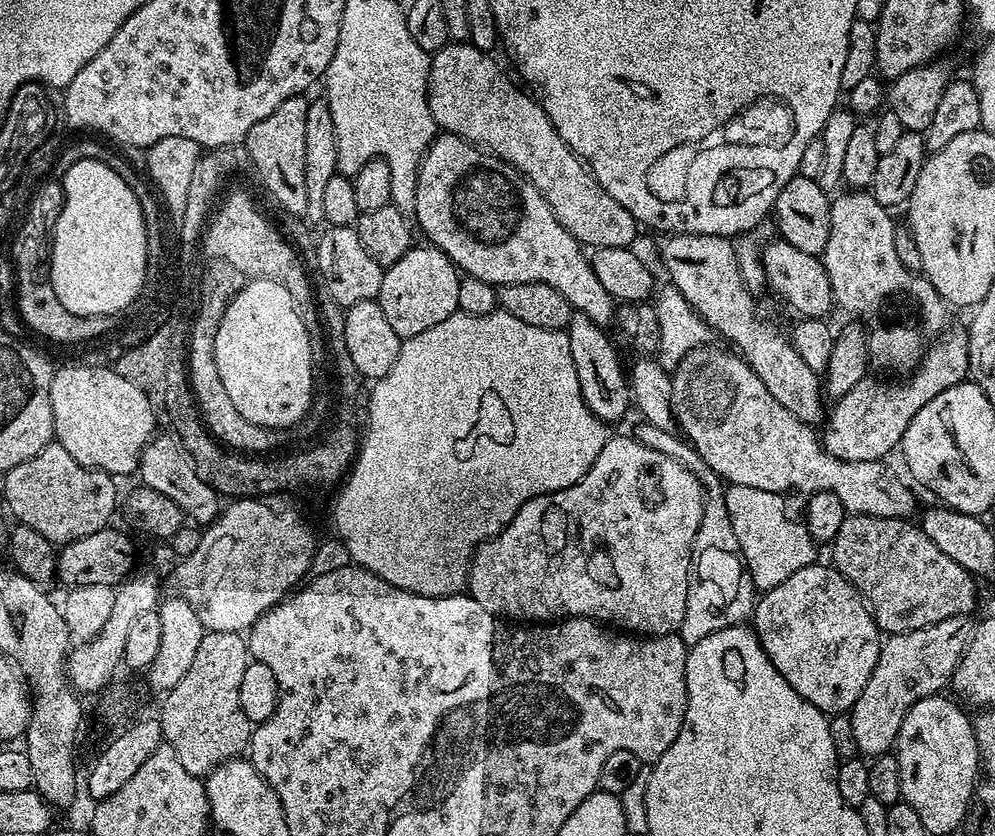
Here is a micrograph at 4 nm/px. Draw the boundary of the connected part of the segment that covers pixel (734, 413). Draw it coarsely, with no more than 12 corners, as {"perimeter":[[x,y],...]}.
{"perimeter":[[735,351],[671,373],[682,436],[737,489],[911,517],[884,460],[846,462]]}

